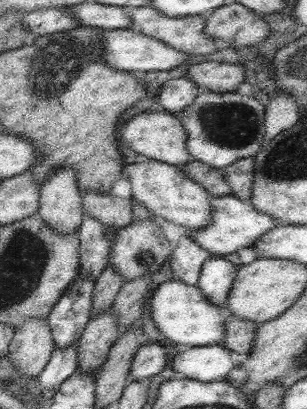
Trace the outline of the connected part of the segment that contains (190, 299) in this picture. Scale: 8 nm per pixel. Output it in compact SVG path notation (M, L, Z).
M170 279L159 284L150 295L150 319L158 332L164 336L163 342L175 346L200 347L219 344L222 340L223 321L220 306L213 305L196 286Z

